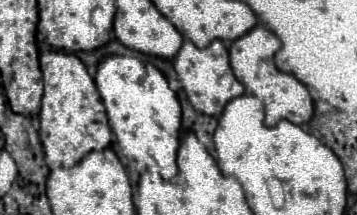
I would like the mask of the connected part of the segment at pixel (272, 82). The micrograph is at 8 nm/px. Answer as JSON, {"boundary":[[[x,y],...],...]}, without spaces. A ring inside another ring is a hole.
{"boundary":[[[256,24],[254,28],[244,32],[230,44],[228,52],[230,52],[232,72],[244,84],[244,88],[248,92],[256,94],[264,102],[264,106],[266,106],[264,122],[268,126],[276,124],[278,120],[290,120],[294,124],[304,124],[312,116],[312,96],[300,80],[296,80],[292,74],[284,74],[276,68],[276,64],[272,62],[272,56],[278,48],[280,48],[280,38],[266,26]]]}

